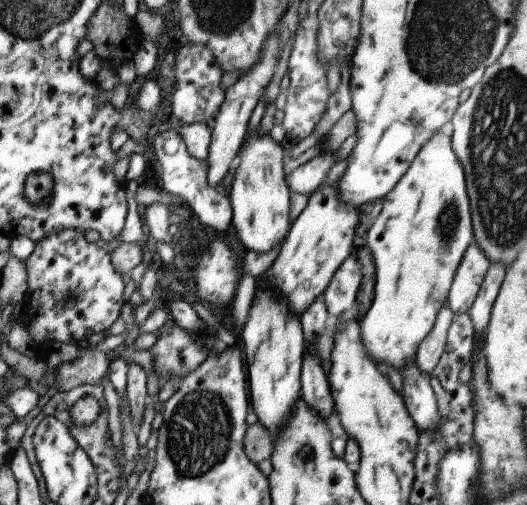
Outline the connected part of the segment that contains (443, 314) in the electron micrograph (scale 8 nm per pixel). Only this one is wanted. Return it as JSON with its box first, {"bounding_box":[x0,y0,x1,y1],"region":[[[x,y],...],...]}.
{"bounding_box":[415,302,454,376],"region":[[[446,302],[438,311],[433,329],[422,340],[418,347],[415,360],[421,371],[428,376],[435,364],[440,360],[440,355],[444,352],[447,332],[452,324],[454,314],[449,304]]]}

